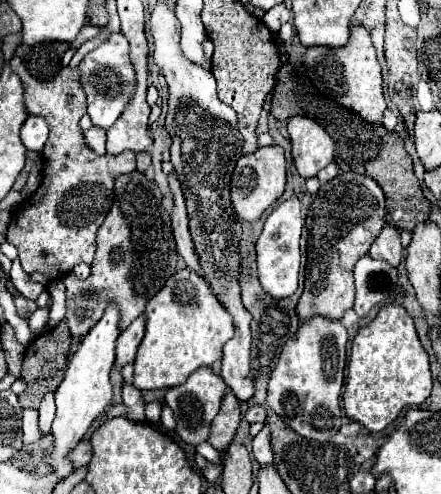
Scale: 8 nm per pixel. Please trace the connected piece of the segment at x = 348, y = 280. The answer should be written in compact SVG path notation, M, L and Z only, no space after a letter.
M341 172L331 182L323 184L307 214L307 266L305 290L297 302L299 320L323 316L341 320L343 312L353 306L353 266L369 252L369 246L385 226L385 194L381 186L365 174Z

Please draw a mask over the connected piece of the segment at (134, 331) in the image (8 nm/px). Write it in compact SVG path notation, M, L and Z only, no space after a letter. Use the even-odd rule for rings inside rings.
M145 314L135 318L129 324L129 328L125 332L121 332L121 336L117 338L117 346L115 346L115 352L117 352L115 364L117 366L125 366L135 360L135 354L137 354L143 334L145 334Z

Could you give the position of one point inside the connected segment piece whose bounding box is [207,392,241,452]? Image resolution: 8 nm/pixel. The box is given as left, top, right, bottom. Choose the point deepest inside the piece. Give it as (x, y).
(223, 429)

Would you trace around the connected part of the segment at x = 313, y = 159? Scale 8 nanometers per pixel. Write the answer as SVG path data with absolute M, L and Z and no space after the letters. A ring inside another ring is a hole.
M293 116L287 124L287 130L299 176L317 176L317 172L333 160L333 138L325 132L323 126L307 116Z

